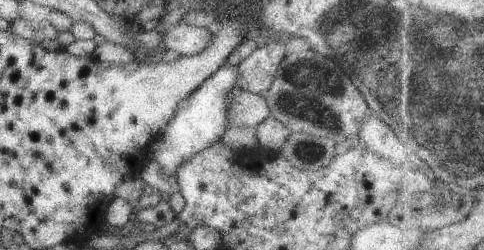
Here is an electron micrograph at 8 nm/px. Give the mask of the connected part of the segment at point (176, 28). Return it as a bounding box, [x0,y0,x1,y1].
[161,21,213,56]

